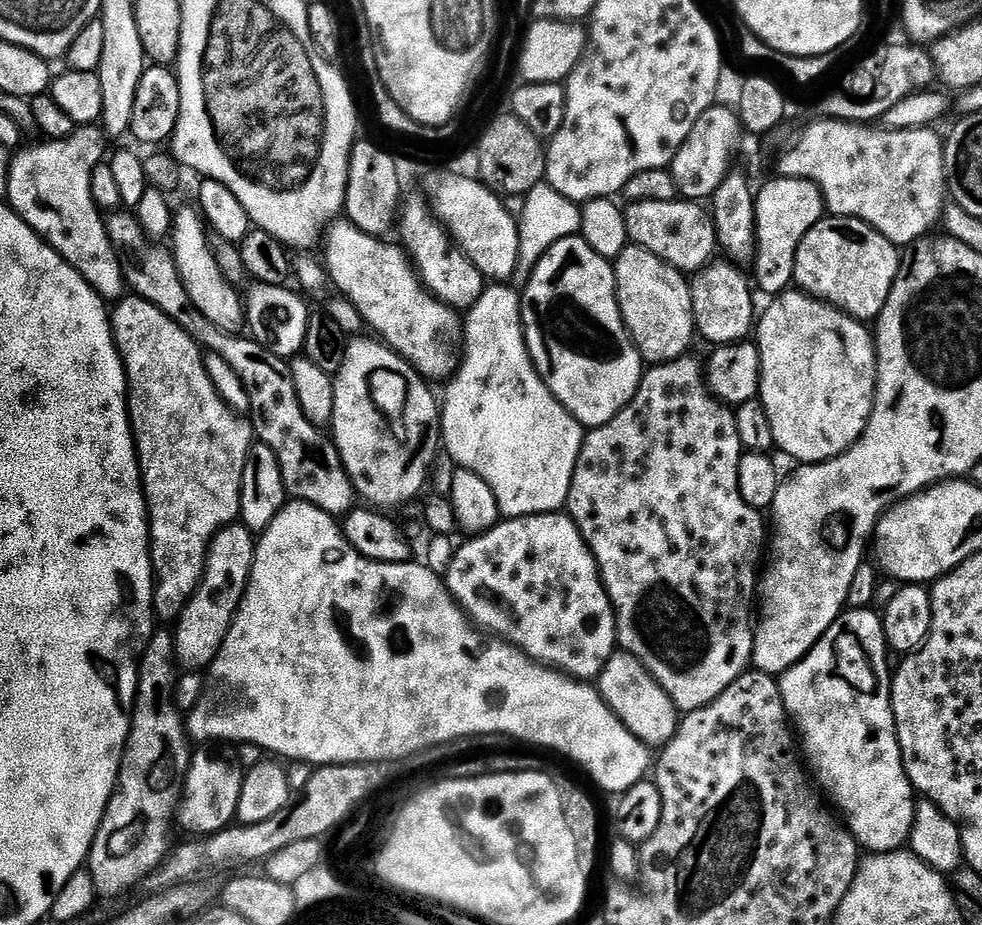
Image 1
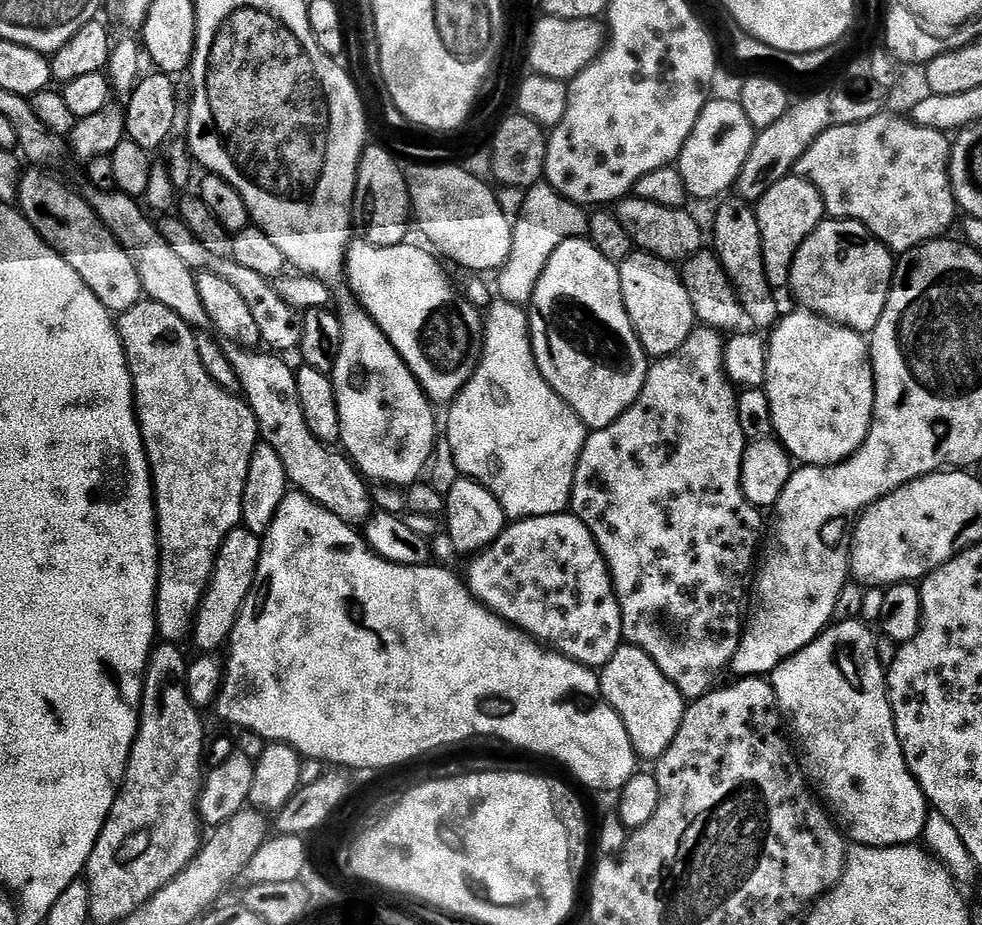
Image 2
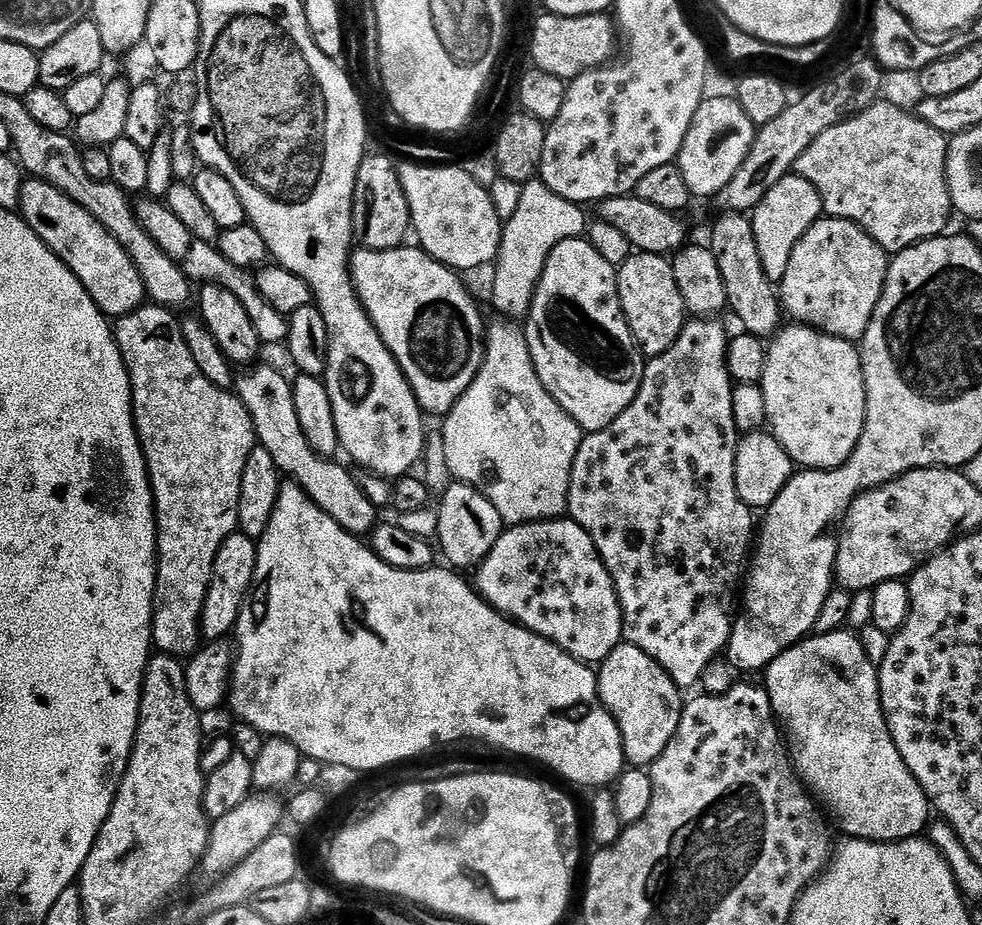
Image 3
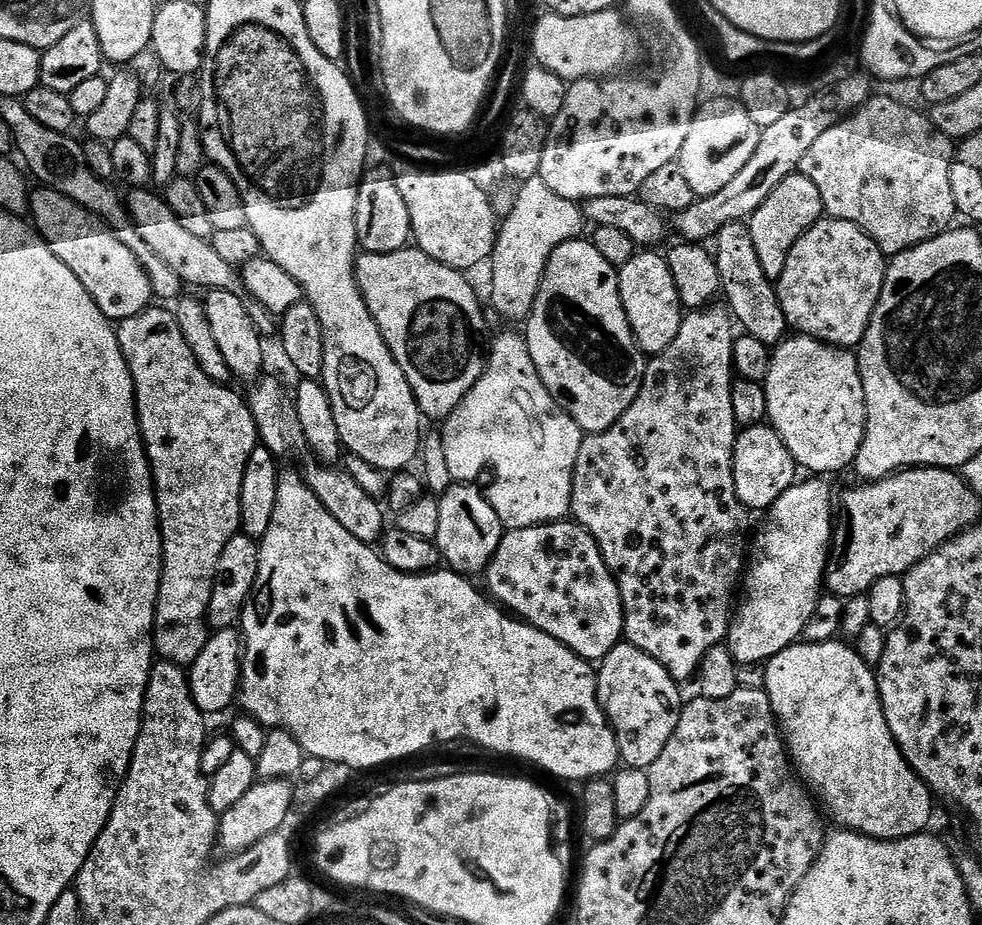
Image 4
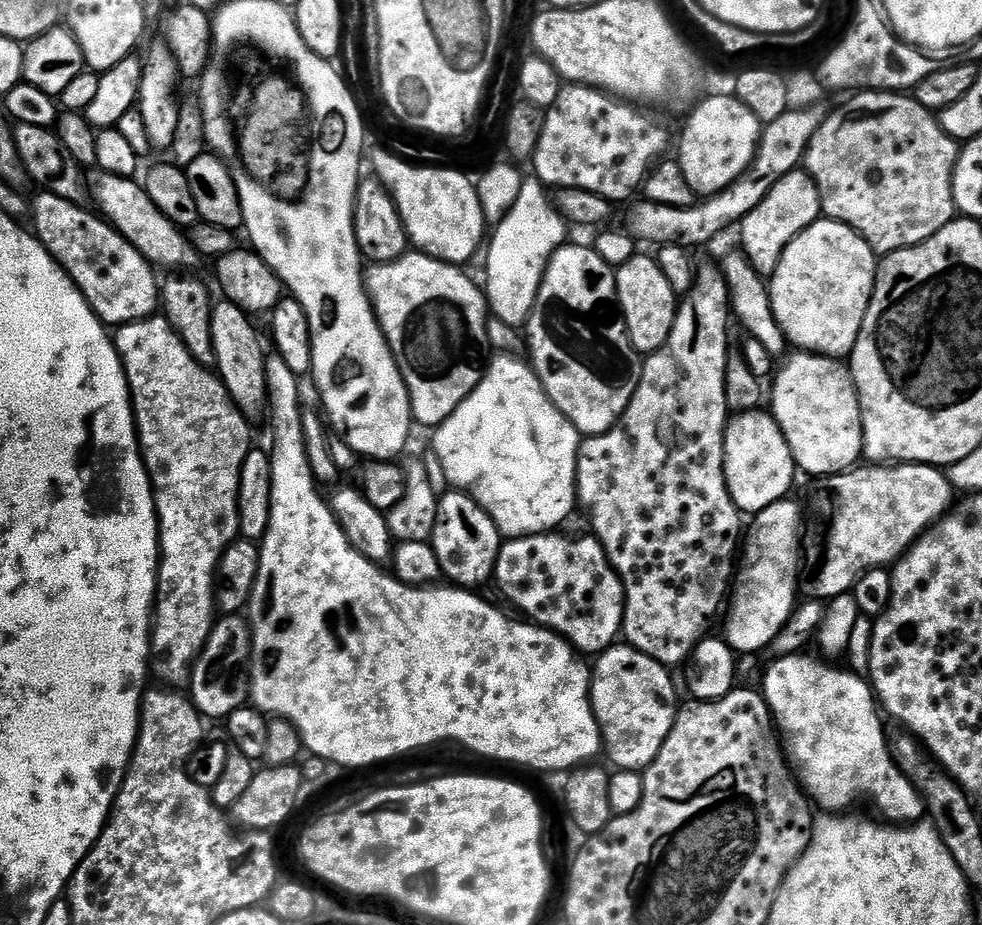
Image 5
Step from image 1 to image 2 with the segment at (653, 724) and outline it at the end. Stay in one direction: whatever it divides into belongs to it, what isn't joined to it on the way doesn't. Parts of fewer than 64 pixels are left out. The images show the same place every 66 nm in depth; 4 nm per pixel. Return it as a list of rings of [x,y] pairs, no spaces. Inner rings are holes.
[[[621,646],[610,662],[599,669],[600,695],[622,718],[632,748],[641,761],[655,762],[674,742],[678,726],[682,726],[686,697],[666,678],[656,663],[641,648]]]

